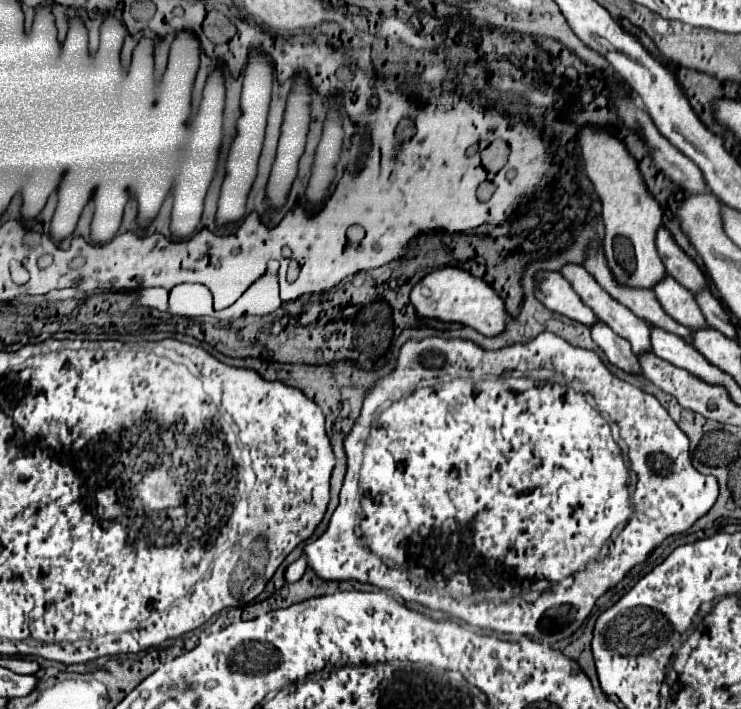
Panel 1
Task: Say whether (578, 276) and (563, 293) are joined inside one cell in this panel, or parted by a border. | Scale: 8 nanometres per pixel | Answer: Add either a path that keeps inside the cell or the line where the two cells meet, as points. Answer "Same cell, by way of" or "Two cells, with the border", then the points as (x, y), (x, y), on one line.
Two cells, with the border (560, 272), (569, 281), (569, 284), (573, 286), (581, 300), (595, 312), (600, 321)

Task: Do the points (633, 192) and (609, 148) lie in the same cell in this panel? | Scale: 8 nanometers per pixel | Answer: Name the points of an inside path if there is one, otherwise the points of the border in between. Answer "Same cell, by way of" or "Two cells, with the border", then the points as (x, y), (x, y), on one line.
Same cell, by way of (626, 170)

